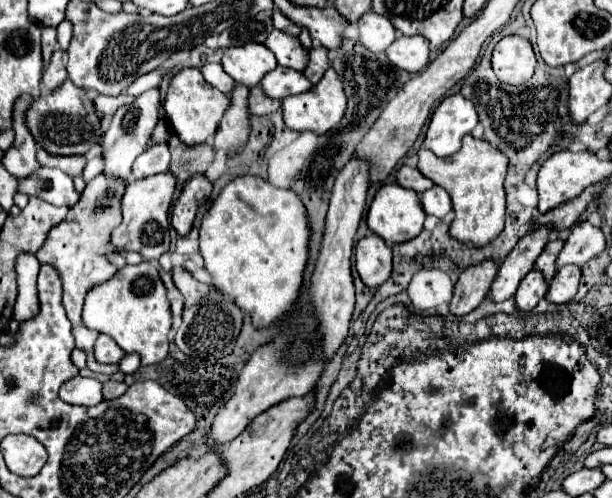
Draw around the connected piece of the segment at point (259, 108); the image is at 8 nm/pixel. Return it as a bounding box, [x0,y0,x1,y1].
[248,86,282,116]

